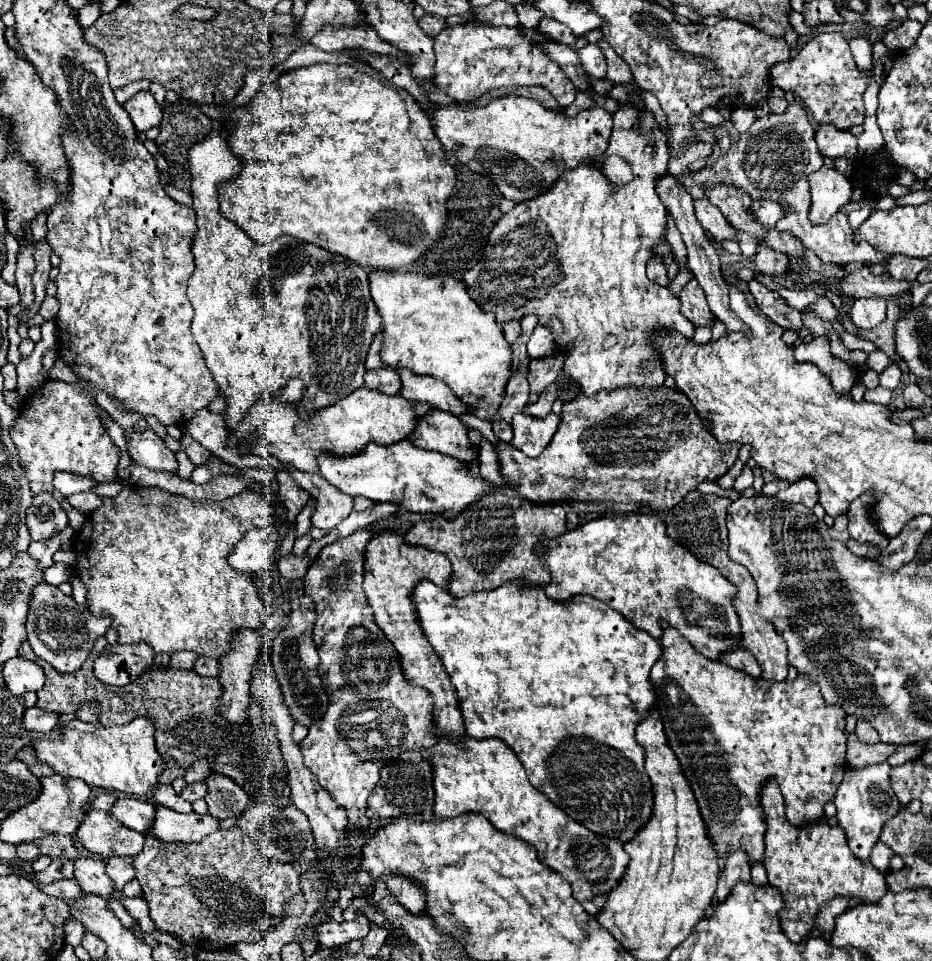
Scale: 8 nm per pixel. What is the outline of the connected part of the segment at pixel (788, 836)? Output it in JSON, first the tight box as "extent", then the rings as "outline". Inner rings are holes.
{"extent":[760,778,886,942],"outline":[[[772,778],[762,784],[760,808],[764,812],[766,834],[764,834],[764,868],[768,880],[782,892],[784,908],[778,912],[784,934],[800,942],[814,928],[814,916],[834,896],[854,896],[860,902],[876,902],[886,894],[886,878],[872,864],[860,862],[846,844],[846,834],[838,826],[830,826],[826,820],[816,824],[794,826],[784,814],[784,798],[778,782]]]}

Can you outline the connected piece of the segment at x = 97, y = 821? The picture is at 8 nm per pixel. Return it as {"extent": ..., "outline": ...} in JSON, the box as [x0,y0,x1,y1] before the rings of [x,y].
{"extent":[78,810,144,860],"outline":[[[90,810],[78,826],[78,840],[92,854],[108,860],[112,856],[138,854],[144,844],[144,834],[122,828],[108,812]]]}

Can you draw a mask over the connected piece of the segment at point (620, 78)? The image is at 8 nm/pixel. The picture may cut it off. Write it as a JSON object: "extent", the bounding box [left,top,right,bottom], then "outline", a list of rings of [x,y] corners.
{"extent":[596,40,632,82],"outline":[[[600,40],[596,46],[602,50],[602,54],[606,56],[606,62],[608,62],[606,78],[614,80],[614,82],[632,82],[632,74],[630,74],[628,64],[610,48],[610,44],[606,44],[606,40]]]}

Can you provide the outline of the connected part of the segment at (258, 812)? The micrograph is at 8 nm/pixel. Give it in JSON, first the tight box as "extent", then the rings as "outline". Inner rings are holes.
{"extent":[238,804,316,874],"outline":[[[256,804],[248,808],[238,824],[250,838],[258,842],[258,852],[268,858],[268,860],[282,860],[282,862],[294,862],[300,874],[308,870],[308,866],[316,864],[316,854],[314,854],[314,836],[308,818],[294,808],[292,804],[278,808],[276,804]]]}

